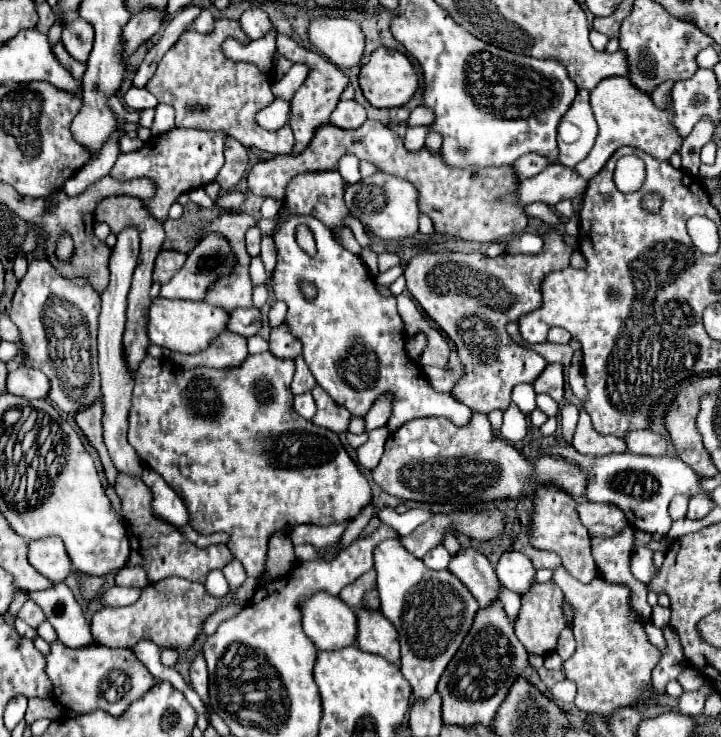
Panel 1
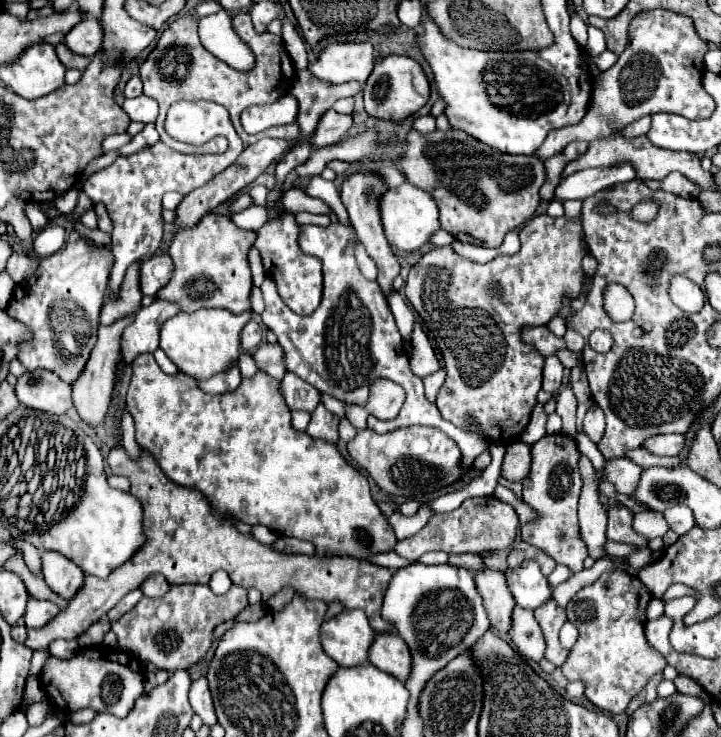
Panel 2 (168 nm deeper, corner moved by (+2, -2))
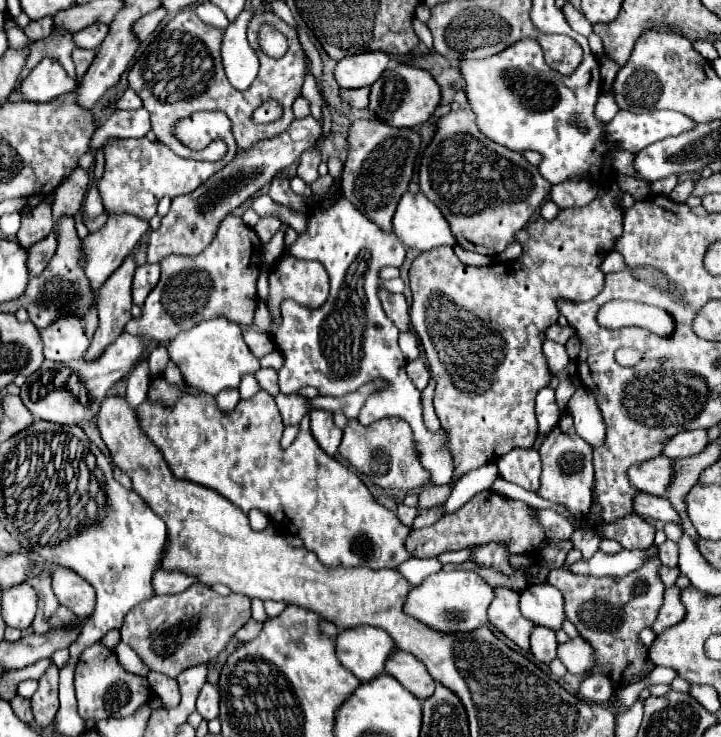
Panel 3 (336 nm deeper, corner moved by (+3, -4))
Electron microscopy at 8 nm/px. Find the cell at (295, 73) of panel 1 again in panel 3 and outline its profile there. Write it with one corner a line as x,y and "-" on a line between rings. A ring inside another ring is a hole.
365,52
343,58
335,68
335,80
341,88
371,86
389,66
391,58
385,52

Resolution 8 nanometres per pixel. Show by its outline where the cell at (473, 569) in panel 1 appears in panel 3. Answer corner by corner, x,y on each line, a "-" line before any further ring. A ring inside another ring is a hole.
497,588
497,596
489,606
489,622
525,652
529,652
529,638
535,624
521,614
517,592
509,588

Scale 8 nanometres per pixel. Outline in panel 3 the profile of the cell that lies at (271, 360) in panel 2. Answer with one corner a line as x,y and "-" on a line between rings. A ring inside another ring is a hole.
261,368
257,374
255,374
261,390
269,392
271,396
277,396
279,394
279,386
277,386
277,372
271,370
271,368

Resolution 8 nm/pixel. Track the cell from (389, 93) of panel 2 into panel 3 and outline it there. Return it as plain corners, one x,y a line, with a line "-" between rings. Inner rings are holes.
399,64
395,68
387,68
387,72
381,74
381,78
371,86
369,110
375,114
375,118
391,126
413,128
431,120
435,108
439,106
439,100
441,100
439,84
433,80
433,76
427,70

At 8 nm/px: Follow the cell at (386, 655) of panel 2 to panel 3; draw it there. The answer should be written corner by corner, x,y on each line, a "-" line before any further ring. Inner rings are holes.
395,650
385,668
419,700
427,700
435,692
435,680
427,672
425,664
421,664
421,660
417,660
409,652

